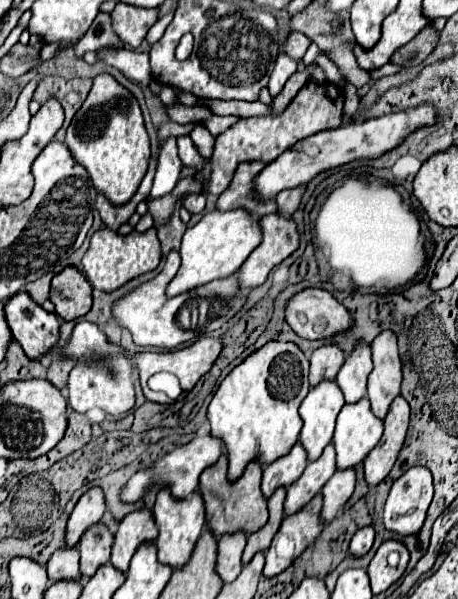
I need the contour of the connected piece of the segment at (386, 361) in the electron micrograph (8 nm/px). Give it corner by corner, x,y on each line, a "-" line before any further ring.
387,329
381,331
373,343
373,371
367,381
367,397
377,417
385,417
391,399
399,395
401,385
401,359
397,353
397,335

